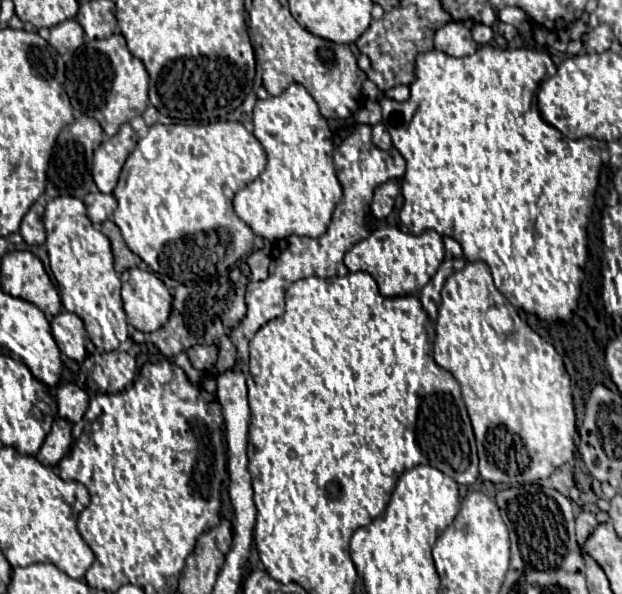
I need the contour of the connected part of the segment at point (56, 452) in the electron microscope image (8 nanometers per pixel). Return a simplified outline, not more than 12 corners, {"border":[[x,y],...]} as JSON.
{"border":[[55,419],[37,459],[55,467],[71,447],[71,423]]}

